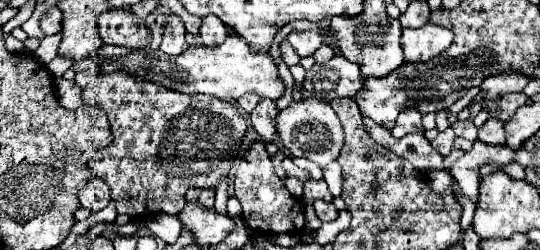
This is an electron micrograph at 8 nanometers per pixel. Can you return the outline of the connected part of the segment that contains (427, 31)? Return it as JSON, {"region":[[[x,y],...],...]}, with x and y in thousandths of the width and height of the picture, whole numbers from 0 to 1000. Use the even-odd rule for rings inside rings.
{"region":[[[791,88],[772,120],[746,112],[743,144],[743,184],[754,248],[791,248],[806,224],[817,224],[835,184],[835,168],[839,128],[802,88]]]}

